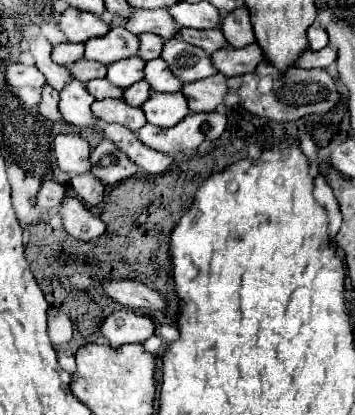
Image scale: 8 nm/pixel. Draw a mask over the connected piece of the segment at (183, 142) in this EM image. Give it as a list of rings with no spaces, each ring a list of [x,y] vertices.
[[[203,112],[203,114],[187,114],[173,128],[155,128],[145,124],[135,134],[137,138],[159,152],[175,154],[181,148],[195,150],[203,140],[215,140],[223,134],[227,124],[225,114],[221,112]]]

